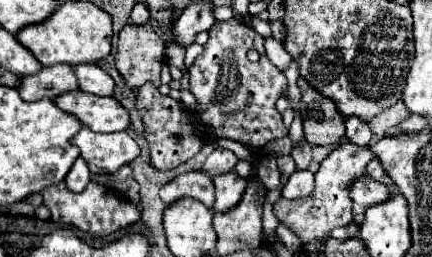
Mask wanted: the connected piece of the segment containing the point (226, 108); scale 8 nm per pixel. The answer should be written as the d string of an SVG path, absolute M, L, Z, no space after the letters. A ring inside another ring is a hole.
M232 17L228 21L216 21L208 33L210 33L210 39L204 45L204 53L200 57L196 57L194 65L188 71L190 73L190 93L196 97L196 107L192 111L198 115L198 123L204 127L206 139L208 141L232 139L232 141L238 141L238 143L250 147L252 151L260 151L266 143L288 135L288 129L282 123L282 115L276 111L276 101L278 101L278 97L282 97L282 93L286 89L286 77L278 67L274 67L268 61L268 57L264 53L262 35L258 35L254 29L248 29L246 25L242 25L236 17ZM252 47L260 53L258 63L252 63L246 57L248 49L252 49ZM240 111L260 111L266 119L234 119L232 115L236 115Z

